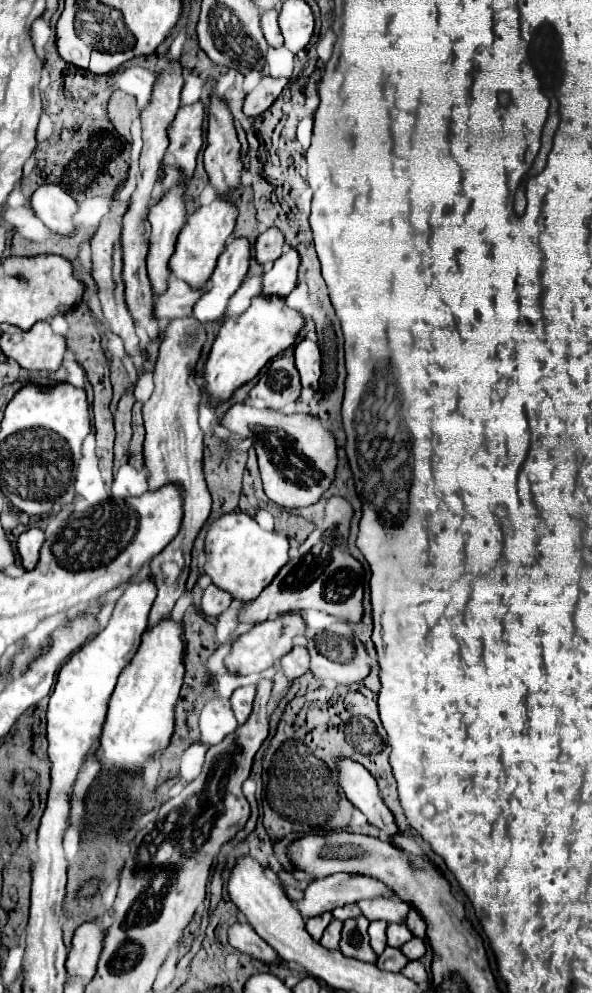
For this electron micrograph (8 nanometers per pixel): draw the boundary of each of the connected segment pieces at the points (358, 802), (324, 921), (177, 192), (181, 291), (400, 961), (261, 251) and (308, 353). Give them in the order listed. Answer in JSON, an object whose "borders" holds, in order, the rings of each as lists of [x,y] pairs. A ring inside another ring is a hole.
{"borders":[[[[341,758],[337,762],[337,768],[339,768],[341,788],[345,790],[347,798],[367,816],[367,820],[373,826],[377,826],[391,838],[393,846],[397,846],[395,836],[399,834],[399,826],[393,818],[393,812],[387,810],[387,806],[385,806],[375,778],[361,764],[357,764],[353,760]]],[[[325,912],[325,914],[319,914],[319,916],[313,916],[307,920],[307,932],[311,934],[313,940],[321,940],[321,934],[323,930],[327,928],[327,924],[333,920],[333,914],[331,912]]],[[[175,188],[161,202],[151,206],[149,224],[149,254],[147,254],[147,272],[153,286],[155,296],[165,290],[169,280],[169,258],[175,252],[177,236],[185,224],[185,204],[183,204],[185,188]]],[[[171,278],[165,294],[155,298],[155,316],[157,318],[183,318],[189,316],[197,298],[201,298],[201,290],[189,290],[189,284],[183,280]]],[[[385,948],[385,952],[379,956],[377,960],[377,966],[381,970],[387,970],[387,972],[401,972],[405,968],[409,960],[405,958],[405,954],[399,950],[399,948]]],[[[269,228],[265,230],[257,242],[255,242],[255,260],[259,264],[269,264],[275,262],[285,248],[285,238],[279,228]]],[[[305,338],[295,346],[295,364],[301,374],[301,386],[317,390],[321,378],[321,352],[311,338]]]]}

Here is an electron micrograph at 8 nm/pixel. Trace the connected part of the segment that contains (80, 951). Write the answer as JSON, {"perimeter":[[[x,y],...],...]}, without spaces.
{"perimeter":[[[85,922],[75,930],[73,950],[67,956],[67,972],[75,976],[95,976],[97,960],[101,956],[101,942],[105,938],[105,928],[97,922]]]}

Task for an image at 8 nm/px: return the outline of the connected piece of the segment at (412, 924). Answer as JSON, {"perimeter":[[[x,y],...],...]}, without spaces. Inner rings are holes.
{"perimeter":[[[415,908],[409,910],[405,924],[407,924],[407,928],[411,930],[413,936],[417,936],[417,938],[425,938],[425,920],[421,918],[421,914],[419,914]]]}

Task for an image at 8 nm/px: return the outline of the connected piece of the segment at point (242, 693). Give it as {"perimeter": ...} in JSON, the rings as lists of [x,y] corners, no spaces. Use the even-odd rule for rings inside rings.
{"perimeter":[[[243,686],[243,688],[237,688],[233,692],[233,712],[235,712],[235,718],[239,724],[245,724],[245,720],[249,718],[251,710],[253,710],[253,698],[255,698],[255,686]]]}

